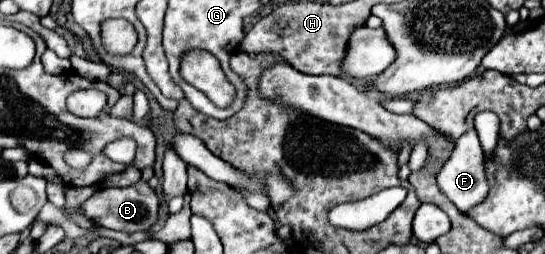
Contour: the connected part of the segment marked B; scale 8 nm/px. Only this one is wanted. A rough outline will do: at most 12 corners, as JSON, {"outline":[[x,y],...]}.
{"outline":[[141,179],[103,187],[81,207],[95,225],[149,231],[159,197]]}

